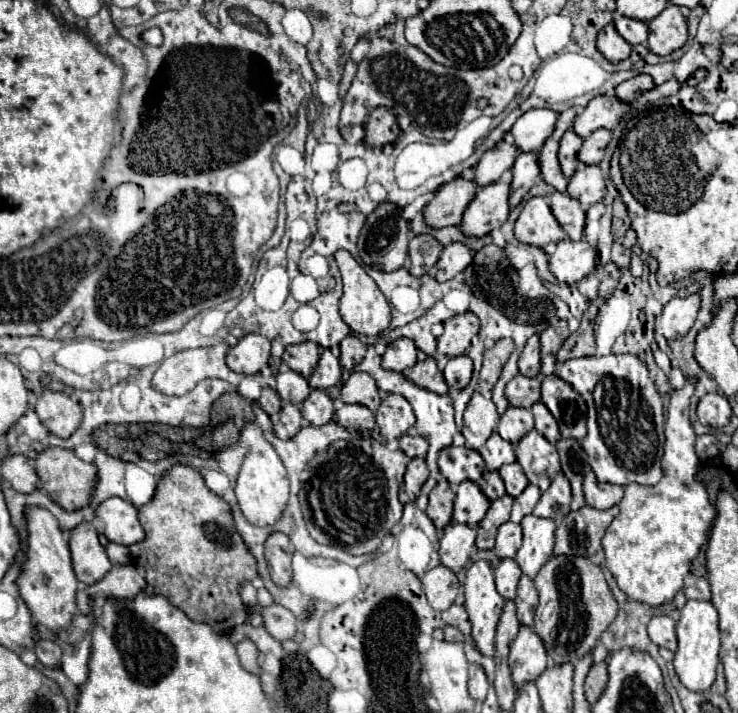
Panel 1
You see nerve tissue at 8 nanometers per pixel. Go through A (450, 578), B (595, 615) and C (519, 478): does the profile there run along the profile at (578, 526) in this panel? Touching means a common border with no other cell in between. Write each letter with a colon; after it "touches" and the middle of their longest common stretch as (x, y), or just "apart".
A: apart
B: touches (571, 555)
C: apart

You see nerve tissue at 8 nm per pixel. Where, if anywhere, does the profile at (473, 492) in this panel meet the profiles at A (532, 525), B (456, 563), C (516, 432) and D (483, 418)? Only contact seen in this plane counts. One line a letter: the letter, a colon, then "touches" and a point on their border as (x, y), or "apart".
A: apart
B: touches (464, 524)
C: apart
D: apart

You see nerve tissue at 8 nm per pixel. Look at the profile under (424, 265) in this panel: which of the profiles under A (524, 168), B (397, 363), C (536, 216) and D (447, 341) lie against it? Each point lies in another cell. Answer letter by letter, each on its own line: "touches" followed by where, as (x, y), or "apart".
A: apart
B: apart
C: apart
D: apart

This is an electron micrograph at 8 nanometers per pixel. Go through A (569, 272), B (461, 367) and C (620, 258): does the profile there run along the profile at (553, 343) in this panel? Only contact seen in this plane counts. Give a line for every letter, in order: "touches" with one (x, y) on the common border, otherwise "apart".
A: apart
B: apart
C: apart

